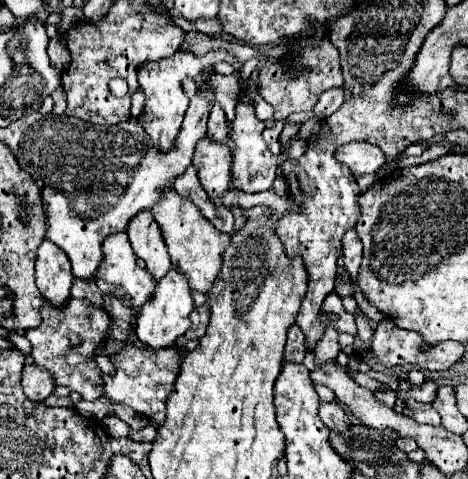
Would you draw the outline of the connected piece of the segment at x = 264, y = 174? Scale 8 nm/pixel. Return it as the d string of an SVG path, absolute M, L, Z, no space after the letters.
M252 59L248 63L244 63L240 77L242 77L242 95L240 101L236 105L236 119L232 121L232 139L236 143L236 153L232 153L232 177L236 181L236 189L244 191L244 193L258 193L258 191L268 191L272 187L272 181L276 177L276 165L282 163L282 157L276 157L270 153L268 145L262 139L262 131L264 131L264 121L260 121L254 113L254 103L248 101L248 83L250 83L250 75L258 65L258 59Z

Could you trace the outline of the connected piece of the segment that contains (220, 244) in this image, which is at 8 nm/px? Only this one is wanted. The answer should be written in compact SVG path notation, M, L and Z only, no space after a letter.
M166 191L164 197L152 209L152 213L162 229L168 253L172 257L172 265L186 275L192 291L210 293L214 281L220 277L222 253L230 245L230 235L218 231L206 217L202 217L202 213L196 209L192 201L180 197L176 191Z

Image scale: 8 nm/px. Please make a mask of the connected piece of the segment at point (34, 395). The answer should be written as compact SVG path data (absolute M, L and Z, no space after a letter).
M26 365L22 371L22 387L24 387L24 395L30 401L42 403L54 389L52 375L36 365Z

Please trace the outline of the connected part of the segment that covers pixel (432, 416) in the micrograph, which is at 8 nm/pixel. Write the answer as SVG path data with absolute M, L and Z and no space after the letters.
M433 408L428 411L418 409L406 409L404 413L406 413L408 417L412 417L412 419L414 419L418 423L430 424L433 426L441 425L440 415Z

